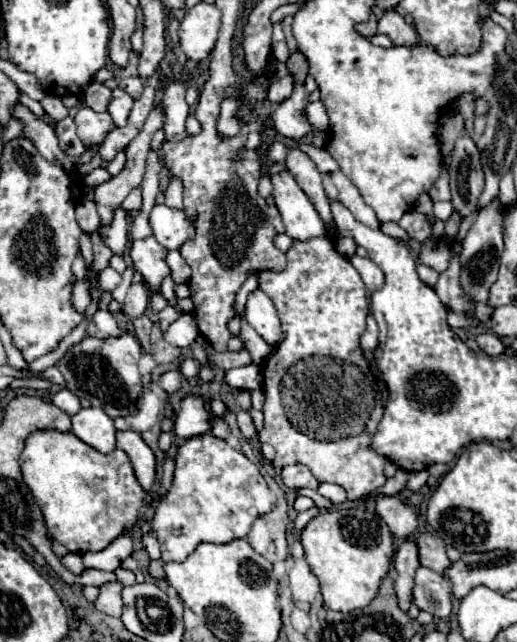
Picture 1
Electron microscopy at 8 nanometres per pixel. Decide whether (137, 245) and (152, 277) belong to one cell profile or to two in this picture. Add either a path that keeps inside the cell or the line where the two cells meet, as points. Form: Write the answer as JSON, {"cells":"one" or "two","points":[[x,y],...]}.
{"cells":"one","points":[[149,261]]}

